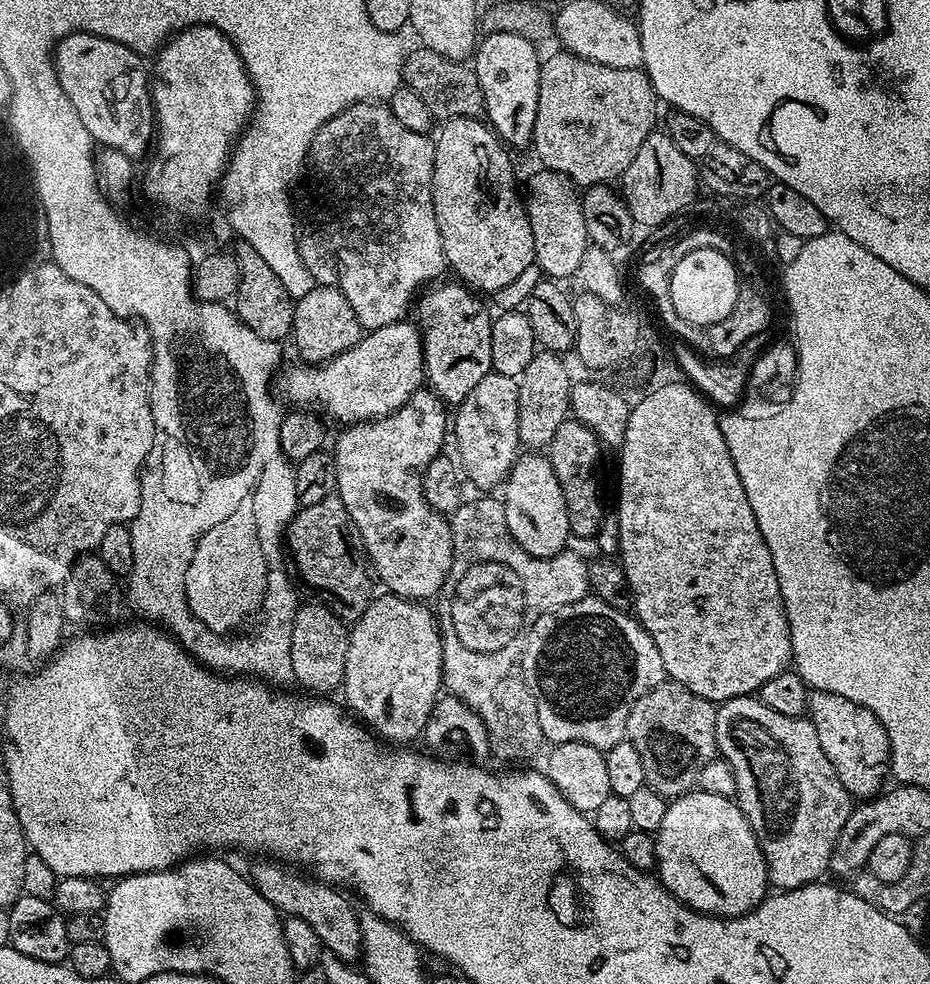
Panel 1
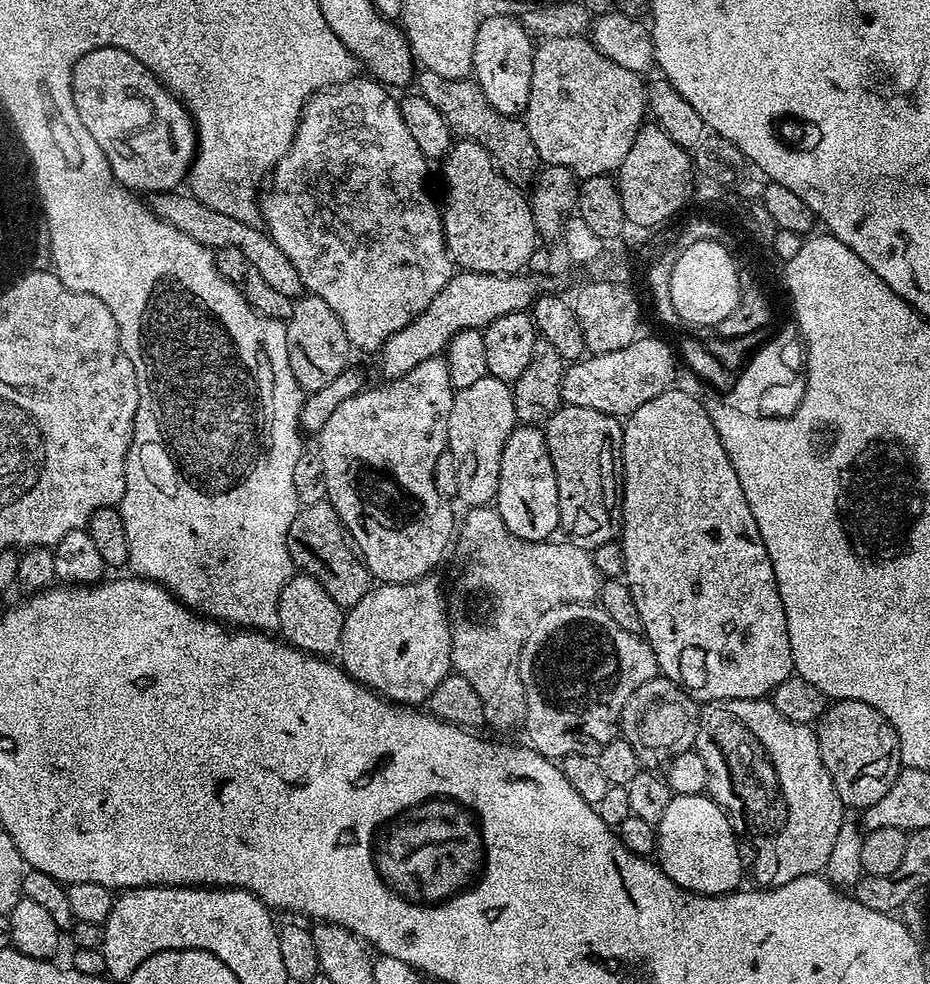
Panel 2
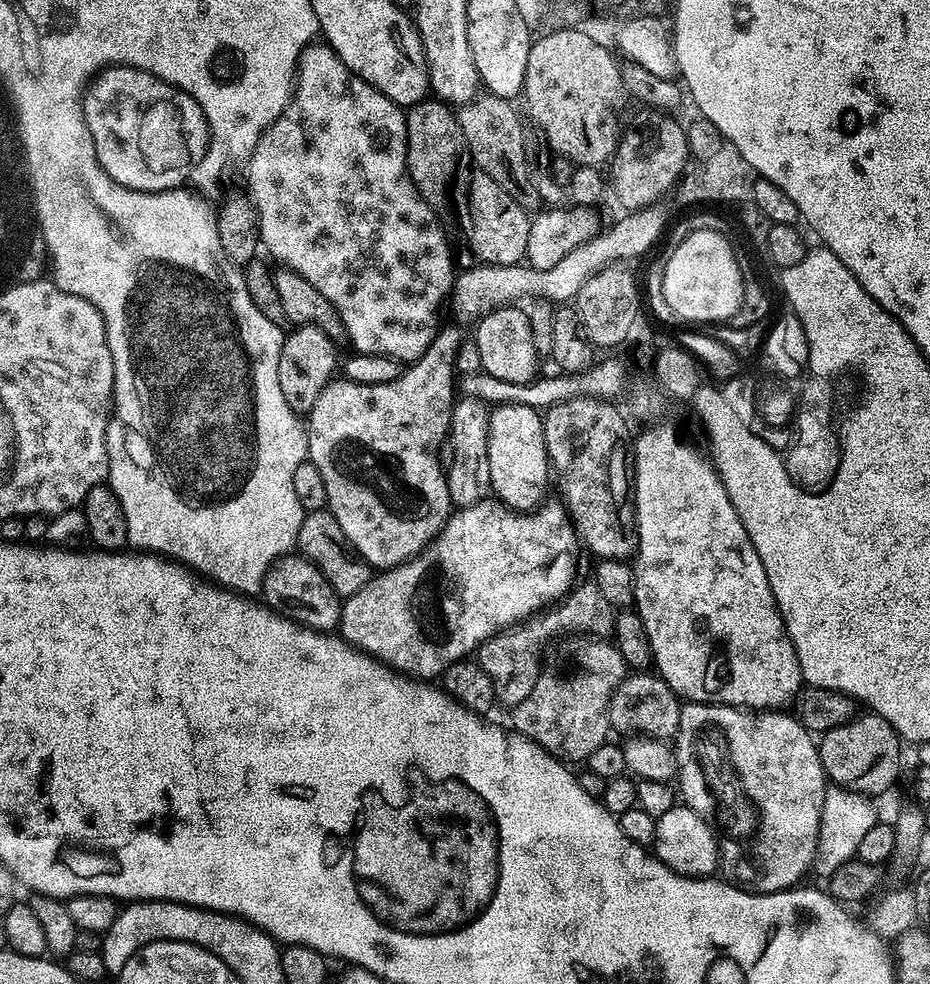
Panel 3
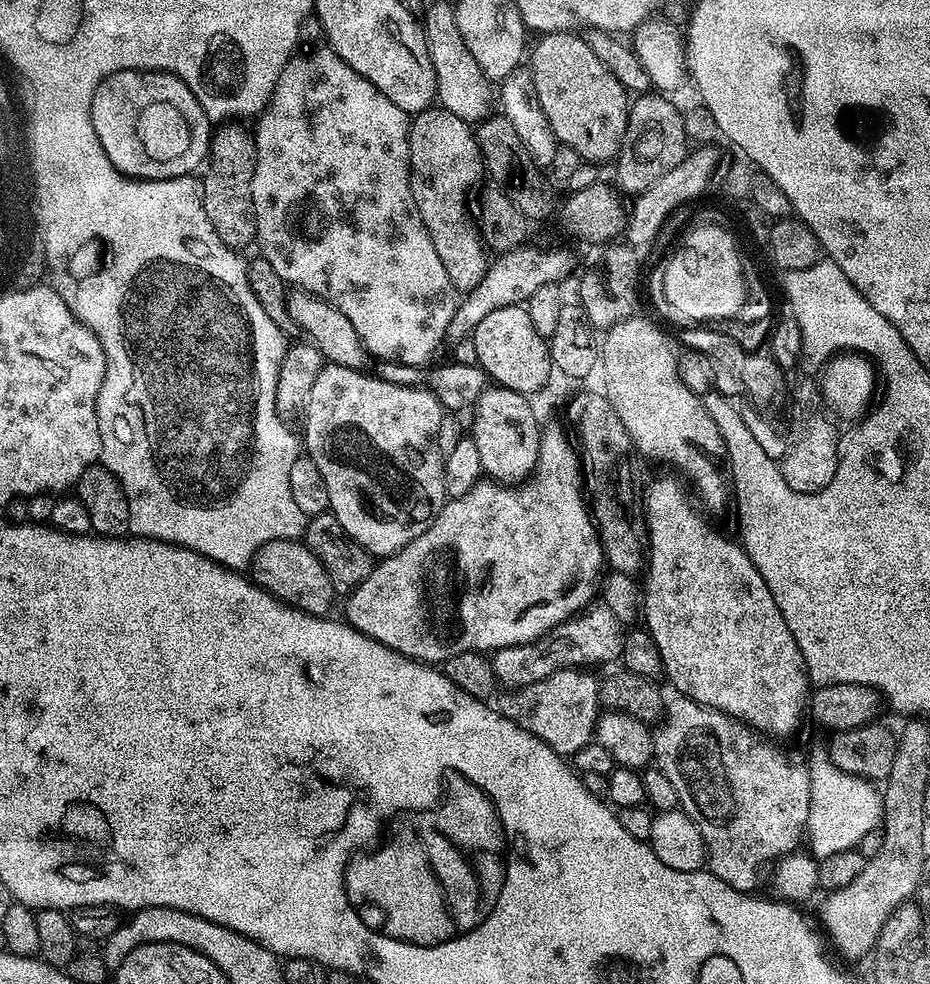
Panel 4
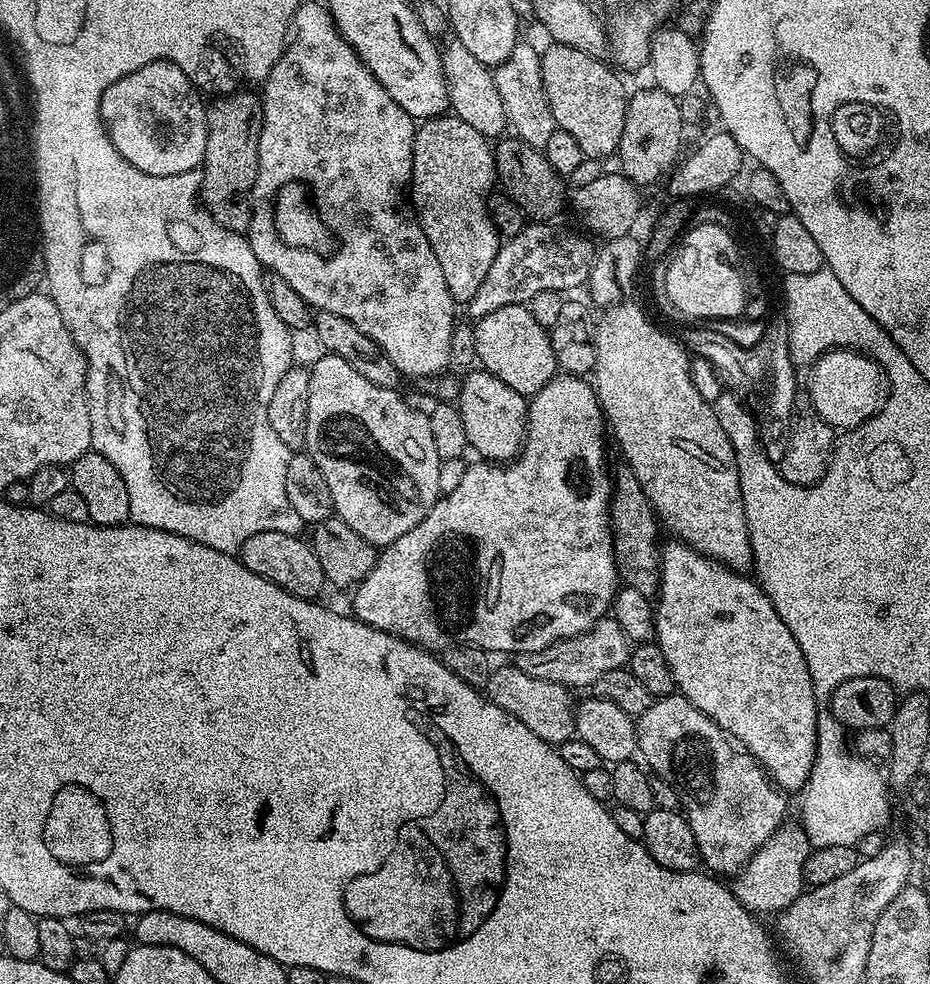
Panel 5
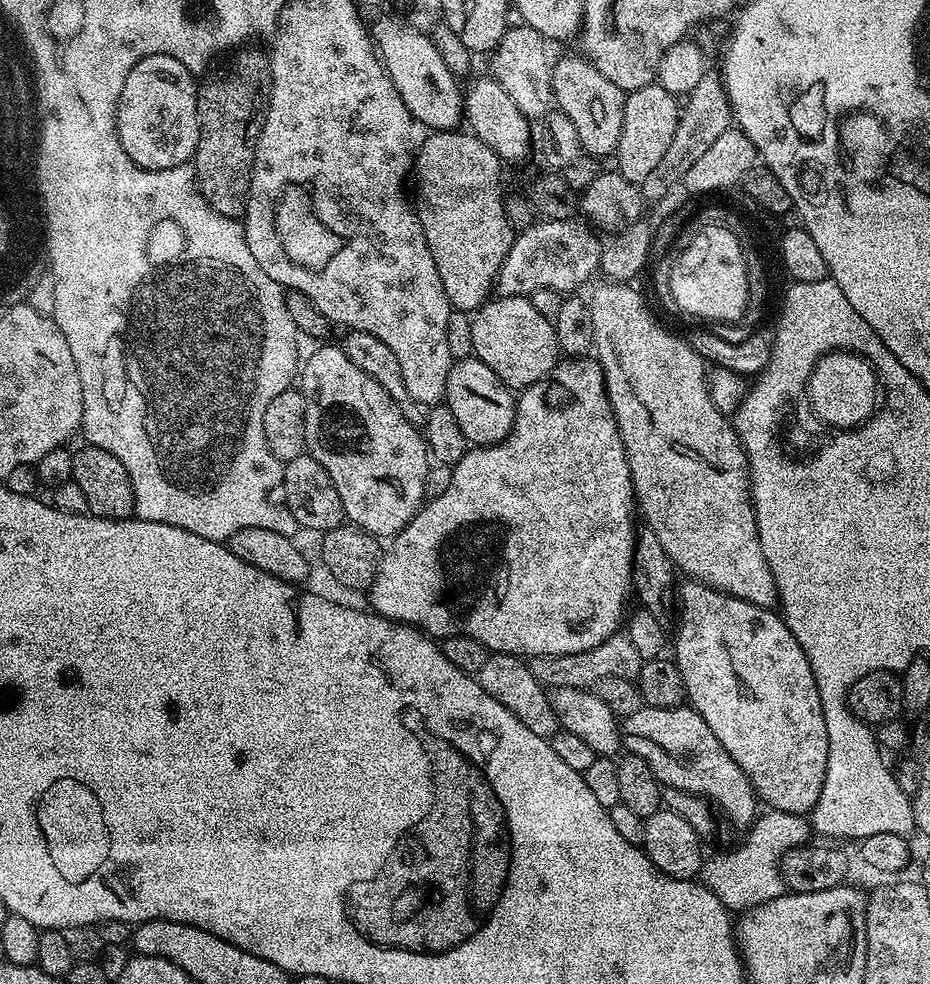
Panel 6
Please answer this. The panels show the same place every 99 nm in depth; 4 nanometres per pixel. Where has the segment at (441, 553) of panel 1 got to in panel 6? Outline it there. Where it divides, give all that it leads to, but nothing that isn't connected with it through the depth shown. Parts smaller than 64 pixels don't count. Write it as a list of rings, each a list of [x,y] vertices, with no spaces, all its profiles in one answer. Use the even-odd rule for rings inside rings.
[[[569,218],[566,220],[541,219],[533,222],[531,226],[523,229],[513,239],[510,246],[510,254],[502,262],[502,266],[496,275],[495,291],[502,296],[527,296],[532,297],[534,290],[549,288],[561,294],[572,294],[575,288],[580,288],[592,275],[597,275],[600,267],[600,250],[602,240],[599,240],[591,227],[583,228],[579,224],[579,219]],[[339,346],[320,348],[305,364],[303,361],[298,390],[306,398],[307,455],[322,462],[326,474],[330,474],[334,490],[342,498],[345,517],[377,538],[391,538],[401,532],[420,511],[428,492],[430,453],[421,429],[402,416],[386,390],[354,366]]]

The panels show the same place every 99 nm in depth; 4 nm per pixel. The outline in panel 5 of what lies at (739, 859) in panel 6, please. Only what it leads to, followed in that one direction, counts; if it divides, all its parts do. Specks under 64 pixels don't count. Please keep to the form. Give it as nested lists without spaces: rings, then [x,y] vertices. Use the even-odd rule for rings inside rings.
[[[785,823],[748,859],[741,872],[735,873],[730,887],[742,906],[753,914],[772,912],[779,914],[789,908],[806,888],[808,856],[813,852],[812,843],[806,838],[799,823]]]

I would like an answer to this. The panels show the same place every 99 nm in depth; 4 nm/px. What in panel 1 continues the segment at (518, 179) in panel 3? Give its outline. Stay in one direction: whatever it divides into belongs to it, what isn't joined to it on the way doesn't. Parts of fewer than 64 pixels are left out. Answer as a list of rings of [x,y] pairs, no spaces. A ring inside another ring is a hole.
[[[416,46],[413,52],[411,49],[405,55],[403,83],[414,90],[422,102],[426,102],[437,121],[463,116],[479,117],[484,112],[484,95],[475,67],[459,60],[451,60],[442,54],[434,54],[434,50],[429,48]]]

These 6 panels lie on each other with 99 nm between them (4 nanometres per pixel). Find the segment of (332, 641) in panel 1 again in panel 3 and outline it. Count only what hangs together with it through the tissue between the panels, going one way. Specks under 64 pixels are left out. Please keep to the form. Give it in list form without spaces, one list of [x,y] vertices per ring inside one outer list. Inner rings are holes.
[[[299,554],[281,556],[273,562],[264,579],[262,600],[269,608],[316,632],[331,633],[340,623],[341,597],[326,582],[322,570]]]

